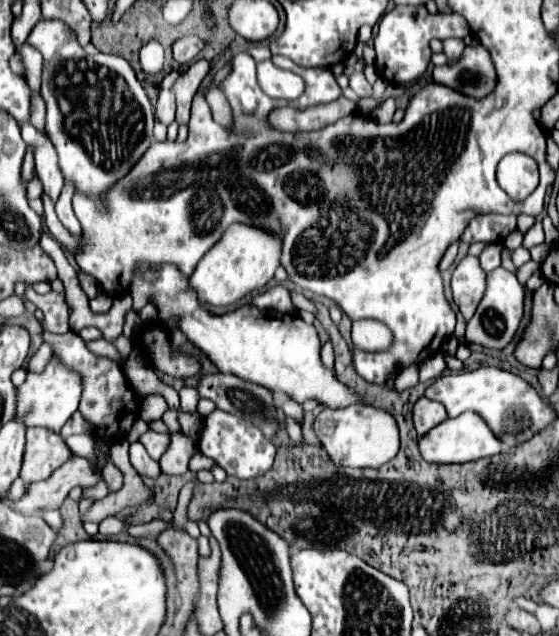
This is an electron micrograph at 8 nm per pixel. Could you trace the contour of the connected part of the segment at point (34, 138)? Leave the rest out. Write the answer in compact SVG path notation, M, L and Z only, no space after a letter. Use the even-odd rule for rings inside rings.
M24 123L22 125L22 139L28 143L28 147L34 149L36 175L42 179L46 195L52 199L52 203L56 203L64 183L62 183L62 175L58 175L56 151L54 151L52 143L48 141L48 135L38 131L30 123Z

